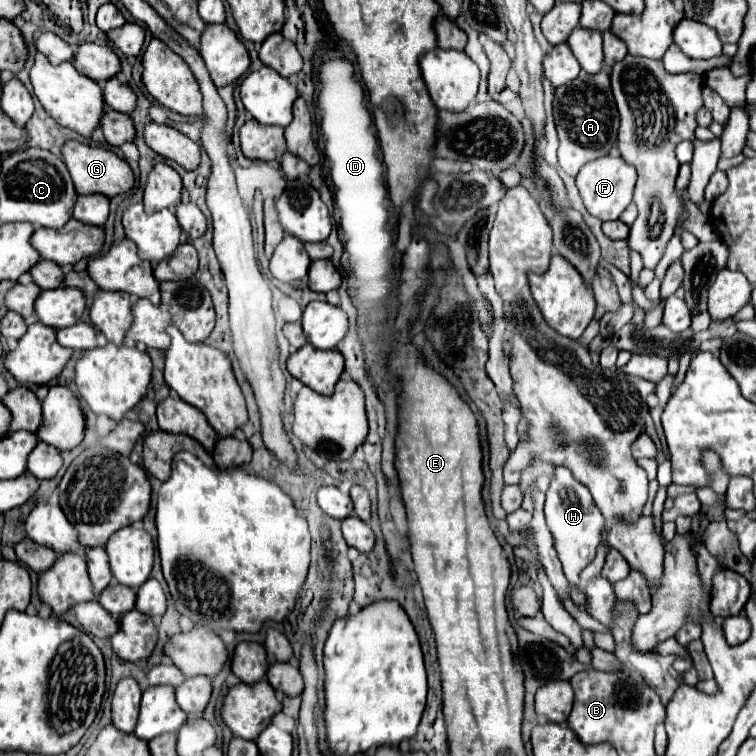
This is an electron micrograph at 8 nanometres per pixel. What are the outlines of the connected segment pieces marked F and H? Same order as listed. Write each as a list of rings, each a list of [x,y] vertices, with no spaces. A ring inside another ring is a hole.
[[[603,156],[585,164],[579,170],[575,180],[577,180],[579,194],[589,214],[593,214],[599,220],[617,220],[621,212],[631,204],[637,174],[635,174],[635,168],[627,164],[621,156]]]
[[[565,466],[553,468],[553,478],[545,500],[545,518],[555,540],[555,550],[563,564],[563,574],[575,588],[581,588],[579,572],[595,558],[595,550],[603,542],[601,532],[605,526],[605,518],[593,504],[589,490],[581,482],[577,482]]]

